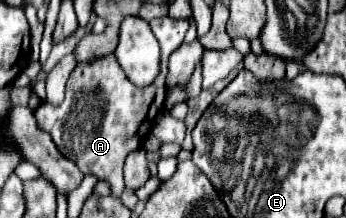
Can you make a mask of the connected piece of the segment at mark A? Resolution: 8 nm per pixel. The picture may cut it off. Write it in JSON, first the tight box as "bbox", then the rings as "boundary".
{"bbox":[35,17,189,197],"boundary":[[[157,17],[151,21],[151,29],[161,45],[163,53],[163,69],[153,85],[147,89],[135,87],[113,53],[95,57],[85,63],[77,63],[75,71],[67,81],[65,99],[61,105],[41,103],[35,111],[35,119],[43,131],[47,131],[57,145],[57,149],[67,157],[73,159],[75,165],[83,173],[97,175],[103,181],[111,183],[113,197],[121,197],[123,185],[123,161],[125,157],[139,149],[147,133],[151,131],[151,123],[155,123],[159,111],[165,105],[165,77],[167,77],[167,63],[169,55],[183,43],[189,23],[183,19],[171,17]]]}

